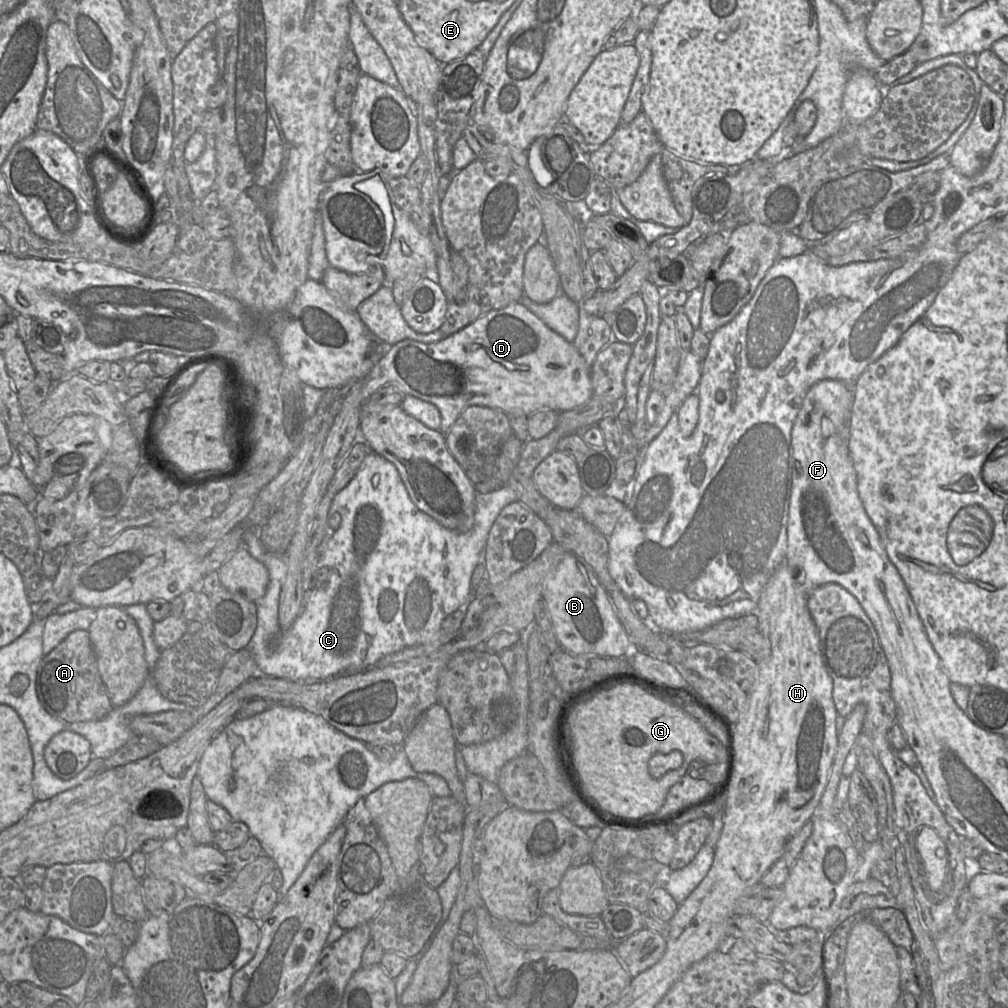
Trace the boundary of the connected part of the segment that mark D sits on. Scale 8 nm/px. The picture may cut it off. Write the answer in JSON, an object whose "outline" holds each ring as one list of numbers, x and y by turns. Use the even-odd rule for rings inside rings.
{"outline":[[513,303,504,309,490,311,458,332,435,343,422,343,412,339,405,339,392,345,384,356,373,366,372,370,369,372,367,380,361,384,363,401,366,401,369,396,386,384,397,385,406,396,413,396,435,405,441,415,440,432,443,434,448,432,458,416,470,406,494,408,503,411,507,415,530,416,535,412,545,410,552,410,558,413,569,411,584,404,594,395,589,366,586,364,585,359,574,344,550,329,522,303]]}

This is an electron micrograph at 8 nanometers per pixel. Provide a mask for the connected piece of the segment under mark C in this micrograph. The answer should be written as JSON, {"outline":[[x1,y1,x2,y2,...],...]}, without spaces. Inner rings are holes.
{"outline":[[371,452,365,458,354,478,345,488,335,494,332,499,330,514,338,512,341,515,342,522,338,529,330,531,329,538,323,542,322,552,318,561,318,568,323,568,323,566,329,566,332,568,330,581,327,586,317,588,311,593,306,593,306,601,302,613,295,620,293,625,287,629,282,628,279,623,279,596,287,574,286,557,284,554,278,554,265,549,257,536,256,530,246,530,244,534,243,547,246,548,255,559,263,563,269,572,269,584,267,586,266,593,263,597,255,601,258,616,257,627,249,644,245,648,250,652,256,662,258,666,258,673,264,676,279,677,295,681,324,681,333,677,358,673,370,669,382,657,390,653,396,652,407,646,423,643,433,638,441,631,442,621,469,599,471,592,471,575,476,566,483,559,483,552,486,547,488,534,492,525,501,510,516,500,517,496,515,491,508,485,489,493,477,493,473,527,465,532,450,530,442,526,430,515,421,511,413,503,400,474,393,463,381,455]]}

